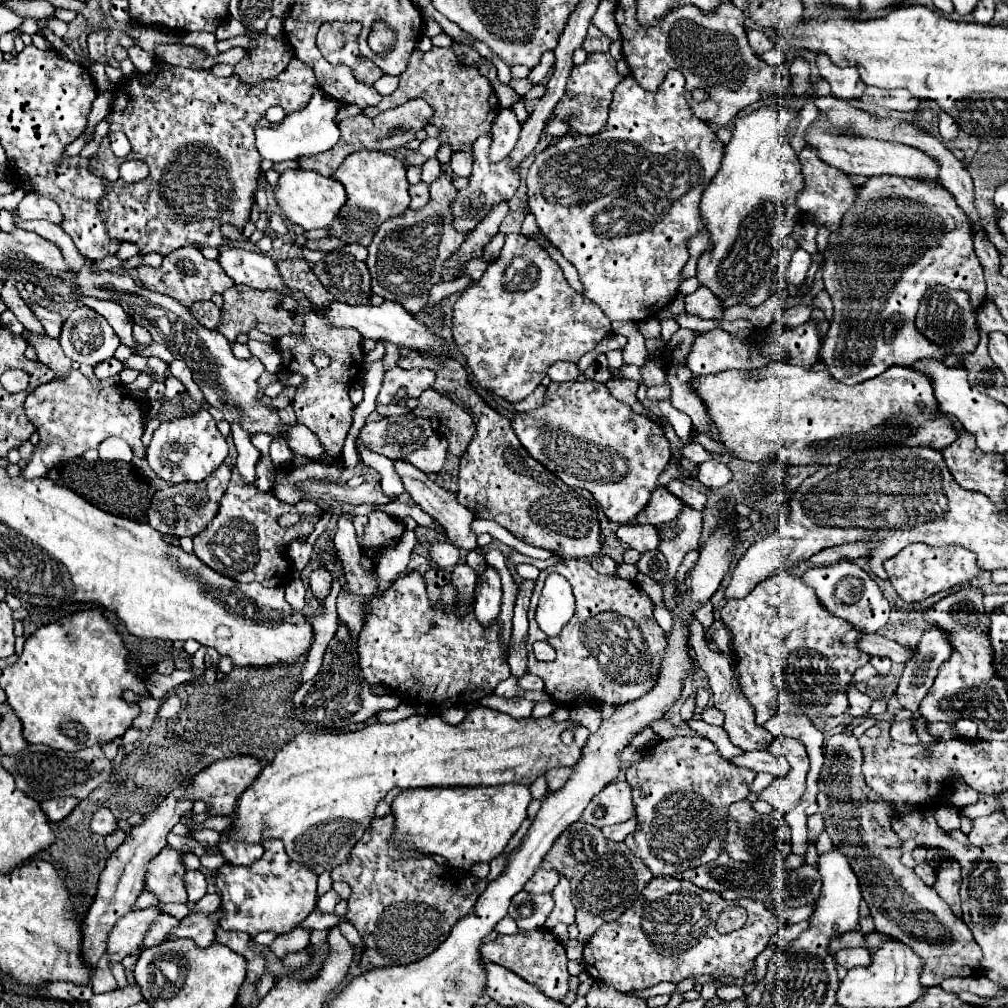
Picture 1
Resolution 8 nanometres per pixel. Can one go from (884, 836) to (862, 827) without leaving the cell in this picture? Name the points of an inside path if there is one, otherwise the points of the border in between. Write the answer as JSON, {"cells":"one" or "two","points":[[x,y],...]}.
{"cells":"one","points":[[872,835]]}

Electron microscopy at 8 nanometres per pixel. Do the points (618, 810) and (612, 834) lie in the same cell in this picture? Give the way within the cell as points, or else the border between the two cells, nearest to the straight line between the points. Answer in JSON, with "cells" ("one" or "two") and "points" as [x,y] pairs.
{"cells":"two","points":[[602,829],[605,826],[612,826],[615,824],[628,822],[631,818],[636,817]]}

